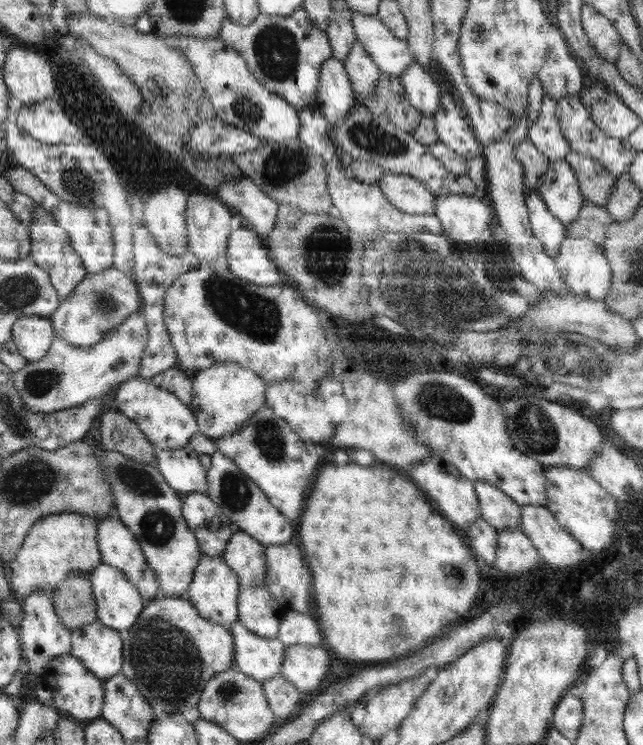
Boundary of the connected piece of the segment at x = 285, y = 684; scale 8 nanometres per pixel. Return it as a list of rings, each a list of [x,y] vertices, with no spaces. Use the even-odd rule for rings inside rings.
[[[282,675],[262,683],[262,688],[270,710],[277,717],[276,724],[284,724],[294,718],[305,700]]]

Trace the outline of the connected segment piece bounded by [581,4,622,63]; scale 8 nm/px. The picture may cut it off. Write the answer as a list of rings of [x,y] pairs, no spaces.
[[[583,4],[581,25],[595,51],[608,62],[616,62],[622,38],[614,28],[613,22],[602,16],[596,8]]]

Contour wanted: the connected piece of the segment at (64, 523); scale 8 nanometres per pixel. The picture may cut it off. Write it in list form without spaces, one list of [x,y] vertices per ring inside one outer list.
[[[59,512],[40,517],[23,538],[15,560],[7,564],[12,596],[20,601],[36,589],[52,594],[67,575],[76,571],[89,573],[102,563],[97,541],[98,520],[75,512]]]

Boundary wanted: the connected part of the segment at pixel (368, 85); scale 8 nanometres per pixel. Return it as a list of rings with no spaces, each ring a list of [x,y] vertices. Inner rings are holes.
[[[357,40],[343,63],[355,92],[356,103],[362,103],[364,99],[374,96],[382,72]]]

